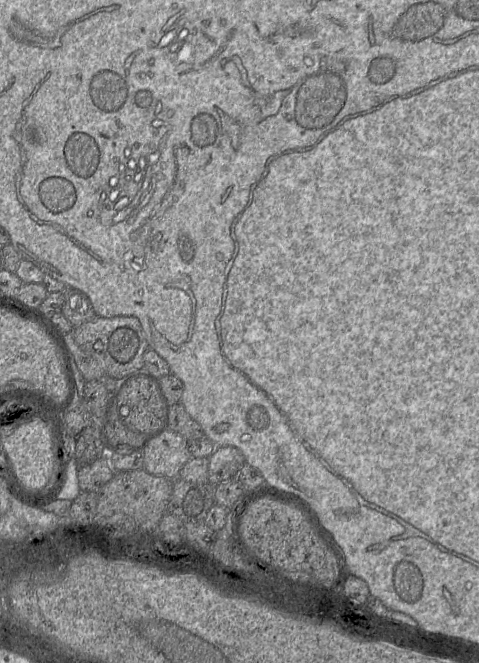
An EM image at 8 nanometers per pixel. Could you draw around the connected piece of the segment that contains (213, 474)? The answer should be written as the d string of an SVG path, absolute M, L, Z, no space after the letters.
M232 446L216 447L208 459L208 482L213 486L234 478L246 465L243 453Z

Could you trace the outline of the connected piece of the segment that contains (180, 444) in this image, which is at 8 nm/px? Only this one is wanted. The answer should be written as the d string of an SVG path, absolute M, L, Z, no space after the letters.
M166 429L152 439L144 454L144 469L153 475L176 480L184 465L192 458L188 441L179 433Z

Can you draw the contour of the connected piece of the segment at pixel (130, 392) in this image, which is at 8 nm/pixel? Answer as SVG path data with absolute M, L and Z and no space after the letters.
M139 371L131 374L126 379L122 387L112 393L116 400L116 415L118 419L131 431L145 434L144 439L154 435L164 428L167 420L167 406L161 395L157 382L151 378L149 373Z

